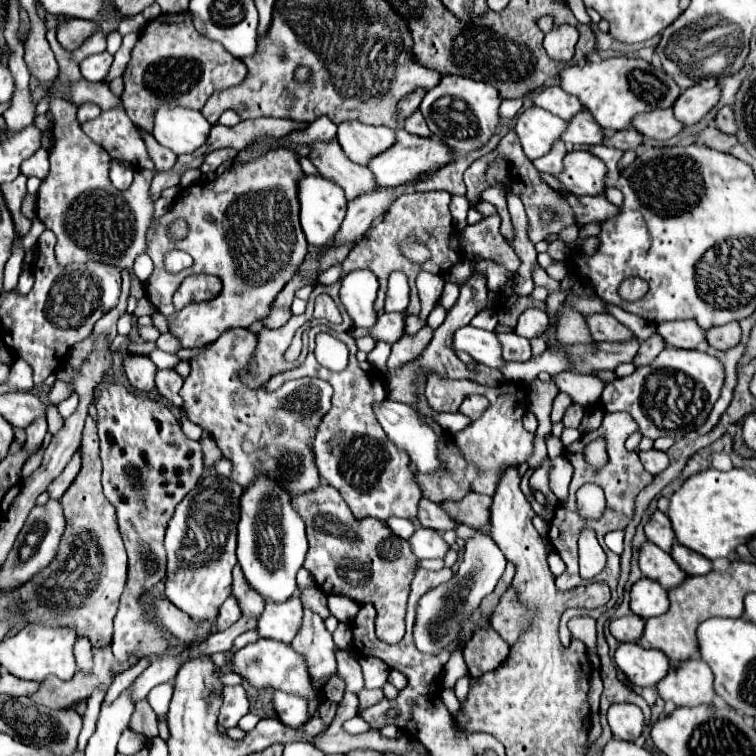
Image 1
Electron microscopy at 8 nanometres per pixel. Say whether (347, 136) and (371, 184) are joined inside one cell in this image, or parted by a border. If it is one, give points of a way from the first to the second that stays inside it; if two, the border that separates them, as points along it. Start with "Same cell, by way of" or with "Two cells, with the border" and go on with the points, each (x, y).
Two cells, with the border (336, 139), (349, 160), (352, 160), (355, 164), (368, 167)

